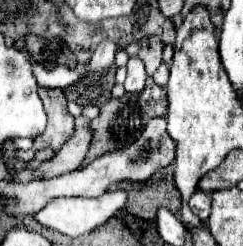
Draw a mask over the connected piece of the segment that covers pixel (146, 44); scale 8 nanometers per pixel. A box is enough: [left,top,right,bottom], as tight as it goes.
[126,36,164,76]

